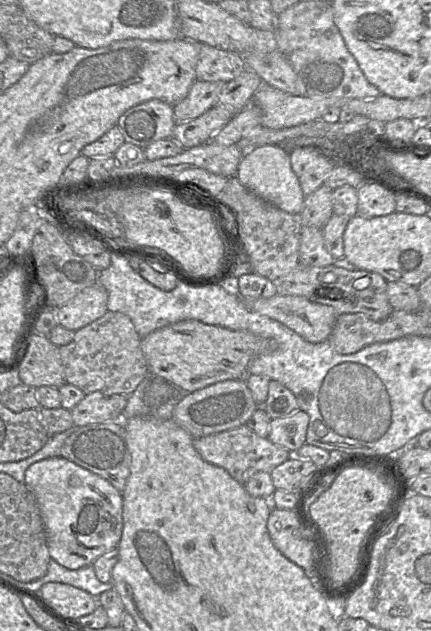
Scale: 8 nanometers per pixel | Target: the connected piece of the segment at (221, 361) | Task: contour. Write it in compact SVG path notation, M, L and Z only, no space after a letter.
M184 320L165 326L141 339L141 348L151 377L162 378L184 393L191 393L225 380L245 379L250 361L262 353L275 351L277 347L276 340L265 339L244 330L208 325L198 320Z

